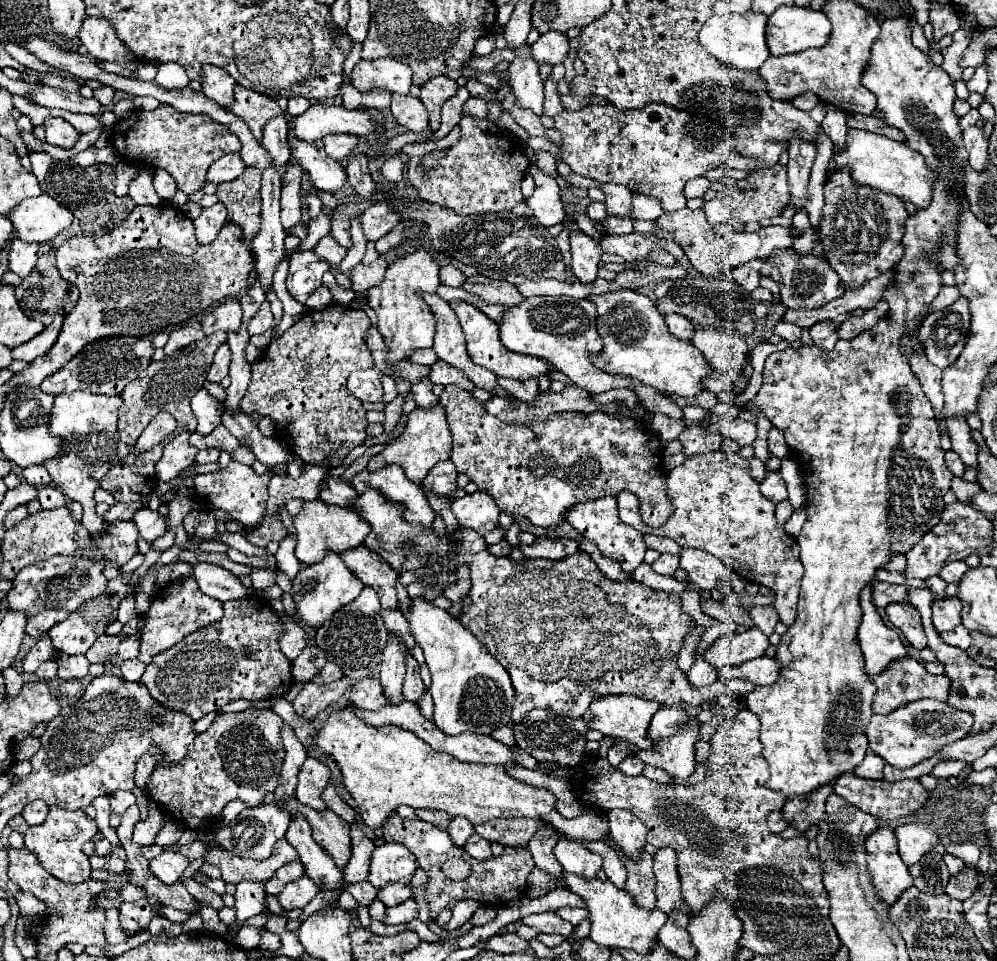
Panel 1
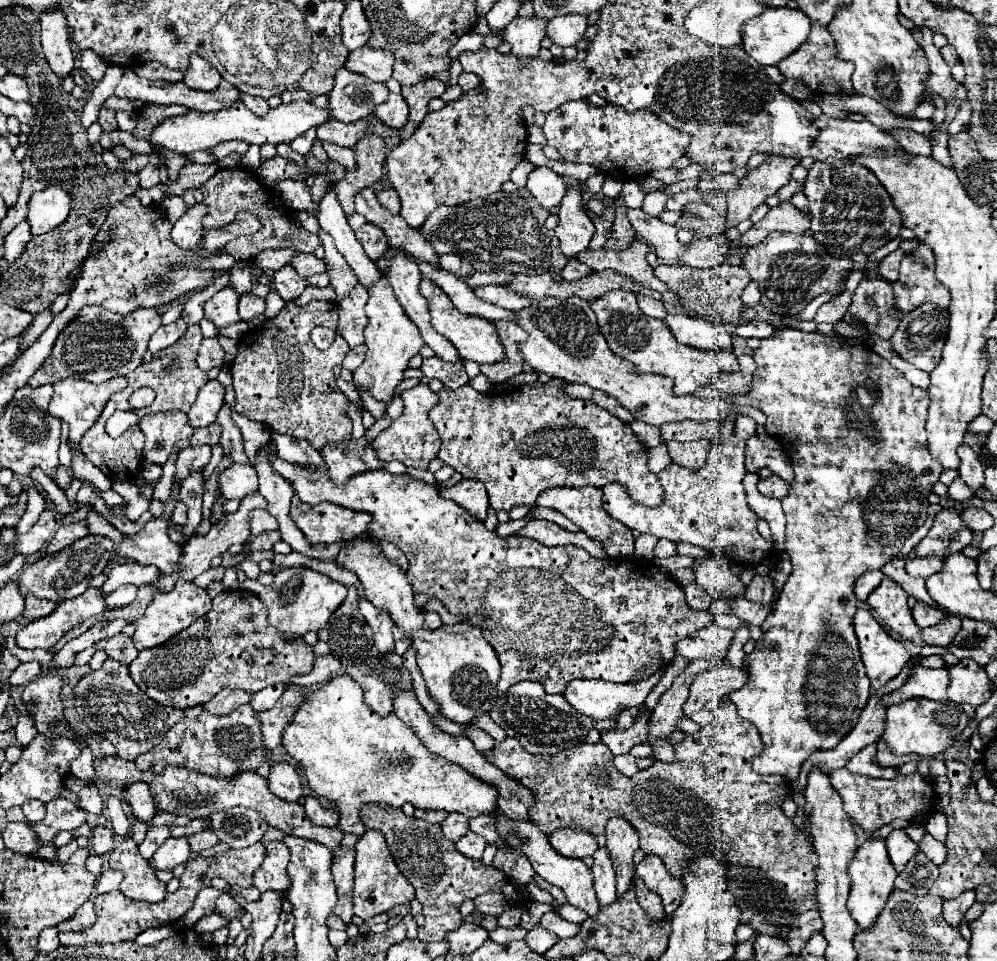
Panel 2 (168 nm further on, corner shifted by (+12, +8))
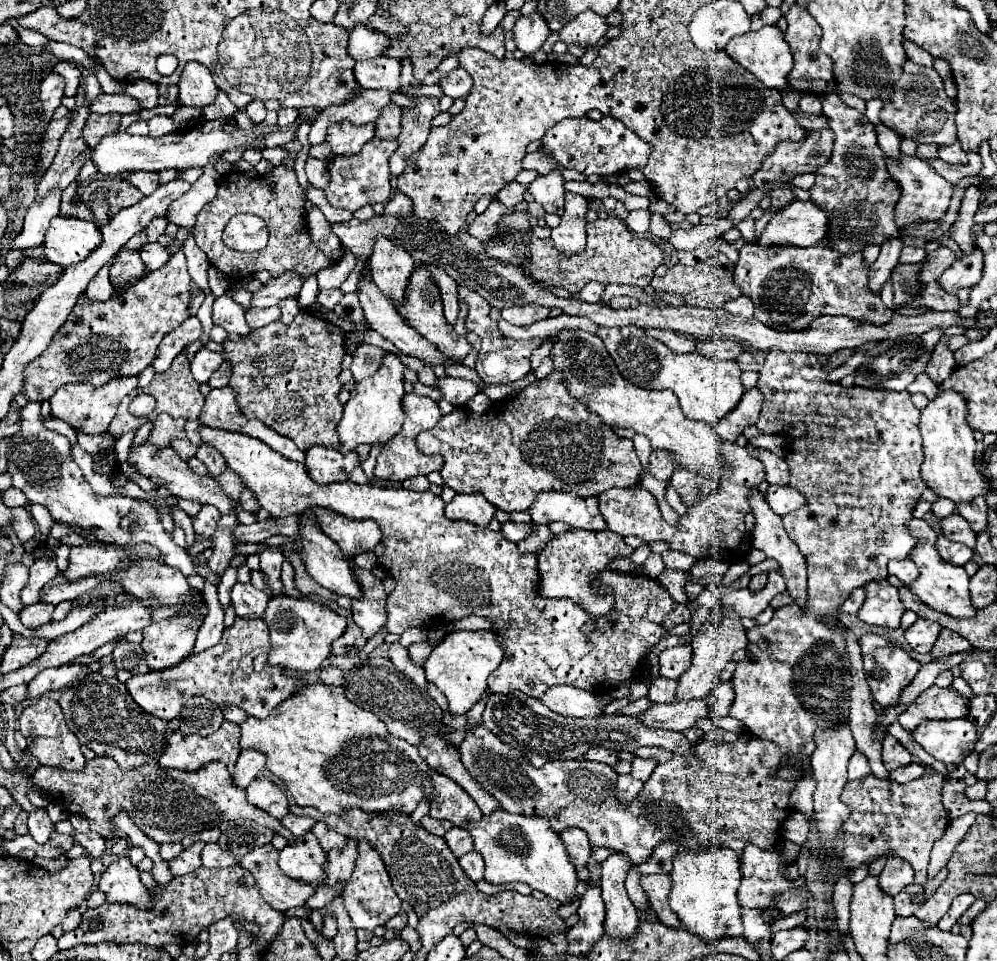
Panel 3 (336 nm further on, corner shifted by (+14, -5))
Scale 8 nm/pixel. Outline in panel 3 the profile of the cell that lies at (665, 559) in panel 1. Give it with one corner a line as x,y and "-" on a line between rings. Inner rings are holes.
676,550
662,552
662,560
664,560
666,568
670,568
670,570
684,570
684,572
688,572
696,564
694,558
690,558
688,554
676,552

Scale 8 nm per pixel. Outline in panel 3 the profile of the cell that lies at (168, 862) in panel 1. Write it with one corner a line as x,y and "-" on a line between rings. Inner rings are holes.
196,842
194,846
182,850
176,858
172,858
168,862
168,868
172,872
172,876
182,876
182,874
188,874
192,870
196,870
202,862
200,862
200,852
202,852
202,846
204,842

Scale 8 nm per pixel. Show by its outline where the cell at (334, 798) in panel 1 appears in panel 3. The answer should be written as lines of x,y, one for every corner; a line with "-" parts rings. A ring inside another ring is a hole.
316,822
316,824
312,826
312,832
314,832
314,836
318,838
318,842
320,842
320,846
324,848
324,852
328,852
328,850
332,850
332,848
342,848
342,846
346,844
346,836
336,834
336,832
330,830
324,822

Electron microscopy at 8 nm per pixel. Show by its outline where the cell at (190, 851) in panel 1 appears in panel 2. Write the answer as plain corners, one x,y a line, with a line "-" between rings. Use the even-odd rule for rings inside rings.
206,829
202,833
196,833
196,835
190,835
190,847
194,853
204,853
206,849
212,849
214,845
220,843
220,839
216,837
216,833
212,833
212,829

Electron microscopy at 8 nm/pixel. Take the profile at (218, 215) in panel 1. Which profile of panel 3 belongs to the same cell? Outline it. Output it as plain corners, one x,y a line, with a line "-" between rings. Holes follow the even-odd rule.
178,250
164,268
150,272
146,280
136,282
124,296
106,302
86,302
80,296
50,346
26,366
22,394
26,400
44,402
64,384
88,382
92,386
104,386
114,378
138,376
154,360
162,338
190,316
190,290
186,256

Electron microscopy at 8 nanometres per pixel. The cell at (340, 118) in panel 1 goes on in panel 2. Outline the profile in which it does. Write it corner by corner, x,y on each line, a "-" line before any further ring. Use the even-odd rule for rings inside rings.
236,101
236,105
212,113
202,113
202,111
186,111
180,117
170,117
168,121
162,121
154,131
152,137
148,139
154,149
168,149
176,151
180,155
190,155
194,151
204,151
212,149
222,141
232,141
240,139
246,143
284,143
292,141
298,135
306,133
310,127
318,127
328,121
328,109
316,109
308,101
292,101
292,103
282,103
274,109
270,109
264,117
256,117
248,107

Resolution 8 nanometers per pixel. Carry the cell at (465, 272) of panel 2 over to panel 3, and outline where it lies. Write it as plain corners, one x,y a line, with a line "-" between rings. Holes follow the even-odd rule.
458,286
458,300
468,304
466,328
482,338
482,348
480,348
480,354
476,360
476,372
482,378
482,382
484,384
510,384
510,382
526,376
530,372
530,354
542,344
542,340
540,338
510,340
510,338
502,336
498,330
498,324
494,320
490,320
490,316
488,316
490,304
486,302
486,298
482,298
480,294
476,294
474,290
470,290
466,286

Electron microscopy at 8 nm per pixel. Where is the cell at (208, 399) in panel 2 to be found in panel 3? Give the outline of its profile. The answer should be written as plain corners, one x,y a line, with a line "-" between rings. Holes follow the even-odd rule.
228,386
226,388
210,390
198,420
200,420
202,426
210,426
210,428
220,428
220,430
228,430
228,432
240,432
240,434
254,436
254,438
258,438
260,442
268,444
272,450
276,450
280,456
284,456
288,460
306,462
306,454
302,450
298,450
296,444
290,438
280,436
278,432
270,430
262,422
246,420
238,412
234,392

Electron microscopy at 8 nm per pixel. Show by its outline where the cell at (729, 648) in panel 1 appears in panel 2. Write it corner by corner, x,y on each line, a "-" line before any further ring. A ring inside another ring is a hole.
716,623
698,629
696,633
692,633
692,637
686,637
684,641
676,643
676,655
692,661
692,659
712,659
716,657
716,665
720,665
726,657
726,651
732,643
734,633
726,627
720,627

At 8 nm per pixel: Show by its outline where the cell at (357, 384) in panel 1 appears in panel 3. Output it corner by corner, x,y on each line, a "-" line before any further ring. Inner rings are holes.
360,344
354,354
352,354
352,366
350,366
350,372
354,376
356,382
368,378
370,374
374,374
380,366
380,360
384,356
384,350
376,348
376,346
370,346
370,344

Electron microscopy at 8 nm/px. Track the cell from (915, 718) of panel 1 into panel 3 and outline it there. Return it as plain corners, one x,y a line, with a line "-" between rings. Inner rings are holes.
922,720
914,732
910,732
912,740
918,742
932,758
944,762
944,764
960,764
976,746
978,734
976,726
968,720

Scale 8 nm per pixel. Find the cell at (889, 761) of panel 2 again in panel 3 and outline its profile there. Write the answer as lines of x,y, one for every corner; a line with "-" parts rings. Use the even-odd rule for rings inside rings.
890,734
882,740
882,762
888,772
910,766
912,764
912,754

